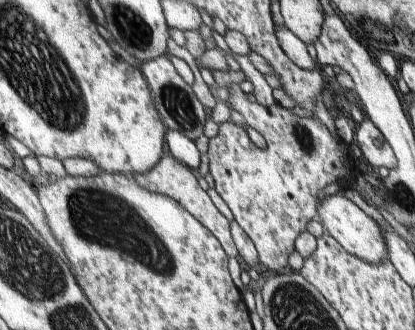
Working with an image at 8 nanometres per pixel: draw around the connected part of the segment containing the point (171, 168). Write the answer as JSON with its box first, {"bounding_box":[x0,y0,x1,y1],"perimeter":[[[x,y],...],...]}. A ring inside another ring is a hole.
{"bounding_box":[133,154,240,257],"perimeter":[[[166,154],[149,172],[135,174],[133,179],[138,185],[145,187],[147,190],[174,198],[177,202],[181,202],[202,225],[206,226],[206,229],[210,230],[210,233],[217,236],[218,241],[221,242],[230,257],[238,257],[240,255],[237,244],[233,240],[231,221],[228,221],[216,209],[216,205],[212,203],[212,199],[208,197],[208,193],[198,185],[198,179],[192,173],[192,168],[190,166],[186,167],[185,162],[178,161],[171,154]]]}

